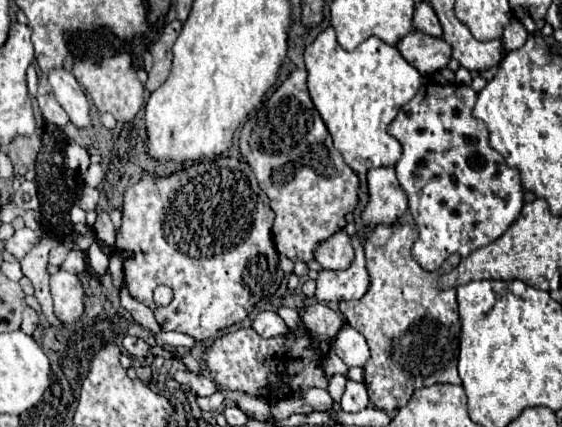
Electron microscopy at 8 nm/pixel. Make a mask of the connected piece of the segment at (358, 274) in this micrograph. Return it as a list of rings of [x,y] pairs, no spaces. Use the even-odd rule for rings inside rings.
[[[353,235],[355,259],[345,271],[321,271],[317,279],[315,299],[321,303],[341,301],[341,299],[361,299],[369,287],[369,275],[365,269],[361,237]]]

